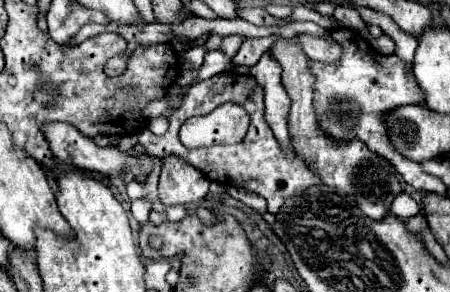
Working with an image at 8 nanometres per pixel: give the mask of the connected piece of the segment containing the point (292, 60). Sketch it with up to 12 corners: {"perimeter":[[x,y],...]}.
{"perimeter":[[298,35],[268,53],[292,101],[296,155],[372,221],[388,217],[402,177],[360,139],[320,127],[316,77]]}

